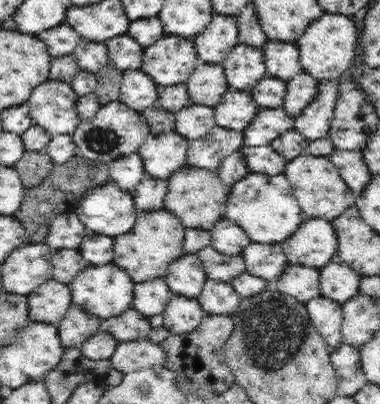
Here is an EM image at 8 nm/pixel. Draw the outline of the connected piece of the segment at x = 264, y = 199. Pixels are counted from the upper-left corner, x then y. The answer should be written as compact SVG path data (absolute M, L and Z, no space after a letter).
M248 173L231 188L226 204L226 216L247 233L253 243L282 243L293 234L306 218L293 194L289 179L284 173L268 176Z

